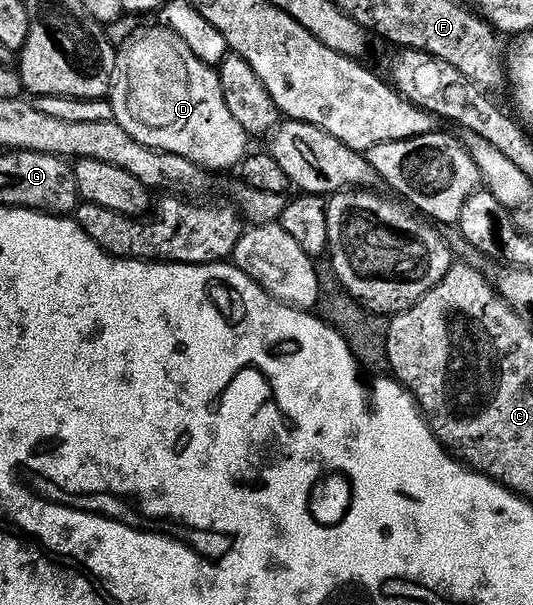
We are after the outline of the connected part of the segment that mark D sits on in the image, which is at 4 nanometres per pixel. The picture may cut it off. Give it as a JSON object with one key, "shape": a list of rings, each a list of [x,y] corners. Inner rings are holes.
{"shape":[[[157,22],[143,23],[129,40],[123,40],[114,50],[114,69],[110,72],[108,99],[112,106],[113,120],[120,122],[136,142],[162,152],[180,154],[207,170],[232,169],[248,152],[248,137],[244,126],[232,118],[220,90],[220,78],[211,65],[200,62],[188,50],[188,42],[172,34]]]}

